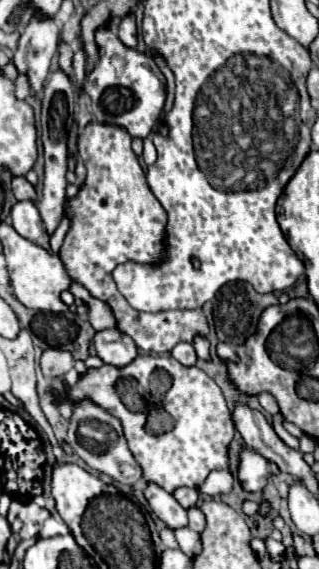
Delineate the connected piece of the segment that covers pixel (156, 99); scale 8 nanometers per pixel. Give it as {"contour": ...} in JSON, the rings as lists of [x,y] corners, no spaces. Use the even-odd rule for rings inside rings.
{"contour":[[[111,19],[95,31],[95,43],[99,49],[99,61],[93,71],[85,75],[83,91],[91,99],[93,119],[97,123],[109,123],[127,129],[131,137],[145,139],[155,127],[163,105],[165,105],[165,77],[161,75],[155,61],[139,49],[127,47],[117,37],[117,21]]]}

